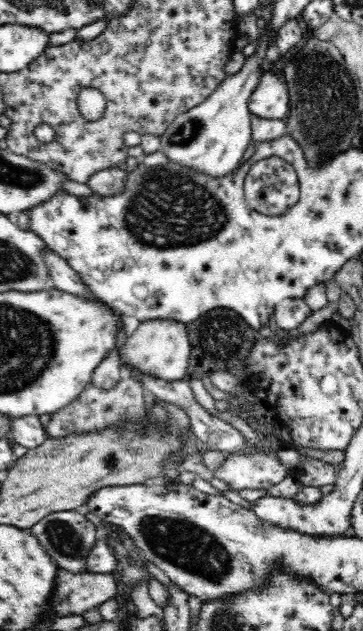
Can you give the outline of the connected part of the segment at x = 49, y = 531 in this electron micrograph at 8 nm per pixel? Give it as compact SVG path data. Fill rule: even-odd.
M84 510L59 511L42 518L28 532L35 535L55 564L72 573L86 573L86 559L98 538L96 526L85 516Z

